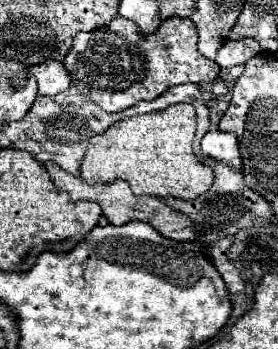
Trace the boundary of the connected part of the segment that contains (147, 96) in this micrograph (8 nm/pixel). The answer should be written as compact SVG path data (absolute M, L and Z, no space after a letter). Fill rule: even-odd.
M117 16L109 26L99 28L97 32L77 34L73 48L65 56L63 64L71 76L71 84L79 88L79 92L85 98L95 102L105 112L121 112L129 106L135 106L139 100L153 100L177 84L185 84L185 82L209 84L219 76L221 70L221 66L215 60L207 60L197 52L195 24L183 18L171 18L163 26L159 26L153 36L141 36L141 32L137 32L137 28L129 24L129 20Z

